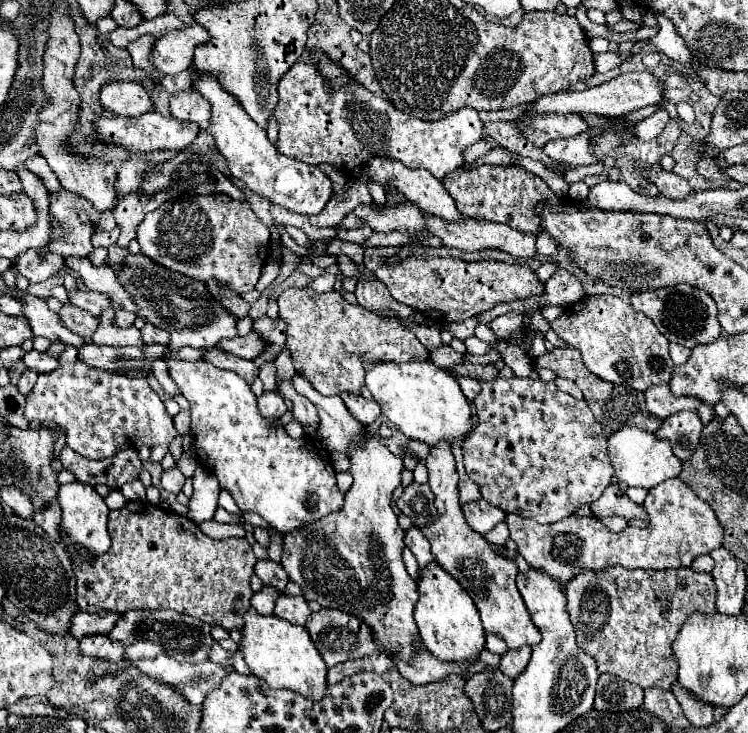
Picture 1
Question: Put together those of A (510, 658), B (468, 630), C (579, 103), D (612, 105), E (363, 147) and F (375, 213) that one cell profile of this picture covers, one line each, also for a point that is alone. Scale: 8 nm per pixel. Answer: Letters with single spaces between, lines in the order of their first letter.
A
B
C D
E
F

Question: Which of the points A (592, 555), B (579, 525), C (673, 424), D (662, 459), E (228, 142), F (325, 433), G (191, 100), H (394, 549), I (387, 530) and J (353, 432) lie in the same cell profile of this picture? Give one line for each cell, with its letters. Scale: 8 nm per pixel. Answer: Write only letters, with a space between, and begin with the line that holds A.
A B
C
D
E
F J
G
H I

